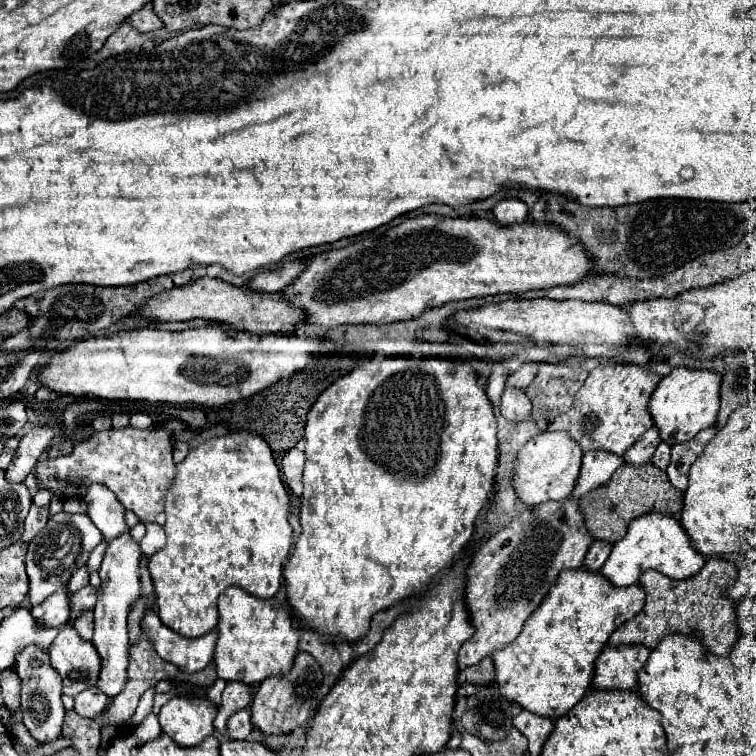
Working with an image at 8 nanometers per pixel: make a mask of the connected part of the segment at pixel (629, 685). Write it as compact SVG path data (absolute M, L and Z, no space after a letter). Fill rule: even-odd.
M644 645L604 647L594 665L594 689L636 689L638 671L644 667L650 649Z

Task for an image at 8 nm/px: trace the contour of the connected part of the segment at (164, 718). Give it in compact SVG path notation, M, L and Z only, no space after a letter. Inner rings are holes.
M172 697L160 711L162 733L172 737L180 747L196 747L208 735L214 733L214 717L218 707L214 707L204 697Z

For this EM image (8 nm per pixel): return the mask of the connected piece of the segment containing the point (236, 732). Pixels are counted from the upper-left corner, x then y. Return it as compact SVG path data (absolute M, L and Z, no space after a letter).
M238 711L238 715L232 715L226 721L226 739L246 739L252 733L250 725L250 711Z

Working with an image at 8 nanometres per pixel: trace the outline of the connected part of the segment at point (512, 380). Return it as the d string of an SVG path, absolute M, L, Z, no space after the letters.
M524 363L514 375L508 377L506 381L506 387L516 387L516 389L524 389L530 385L530 381L534 379L538 371L538 363Z

